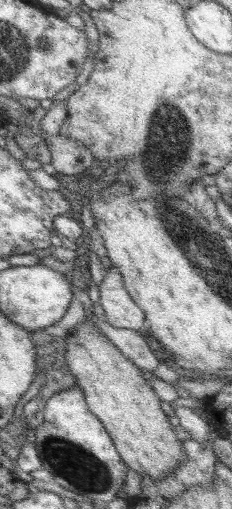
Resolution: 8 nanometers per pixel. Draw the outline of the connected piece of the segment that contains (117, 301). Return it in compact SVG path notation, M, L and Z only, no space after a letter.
M111 265L106 269L97 288L98 304L102 307L108 325L116 329L139 332L145 315L130 299L128 292L124 289L121 275L114 266Z

